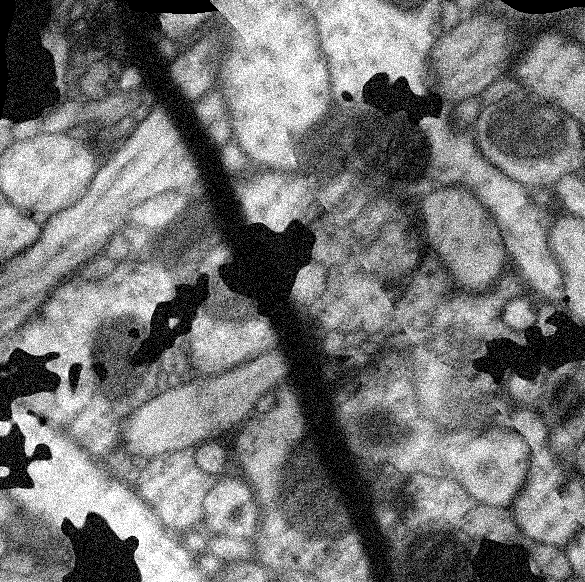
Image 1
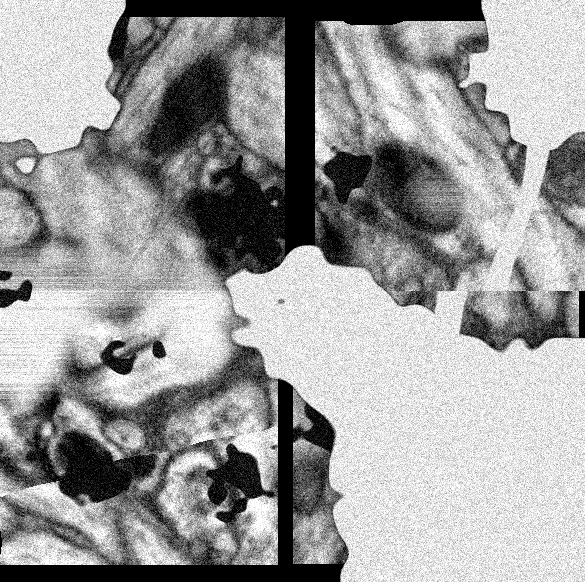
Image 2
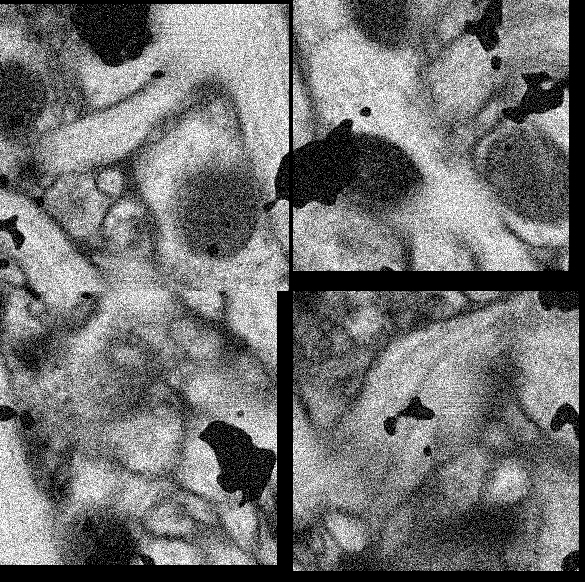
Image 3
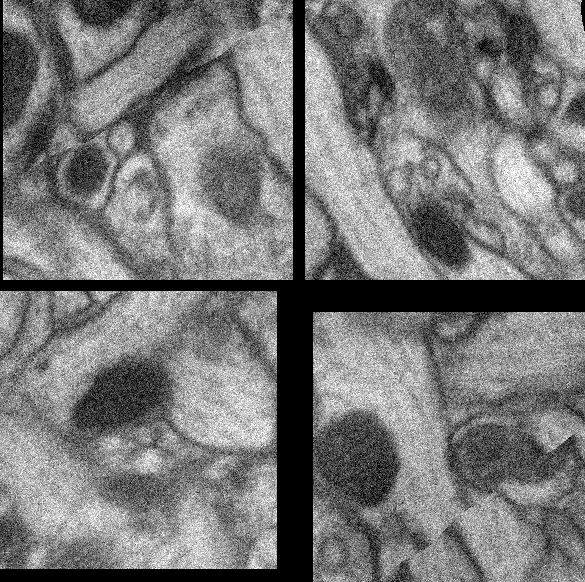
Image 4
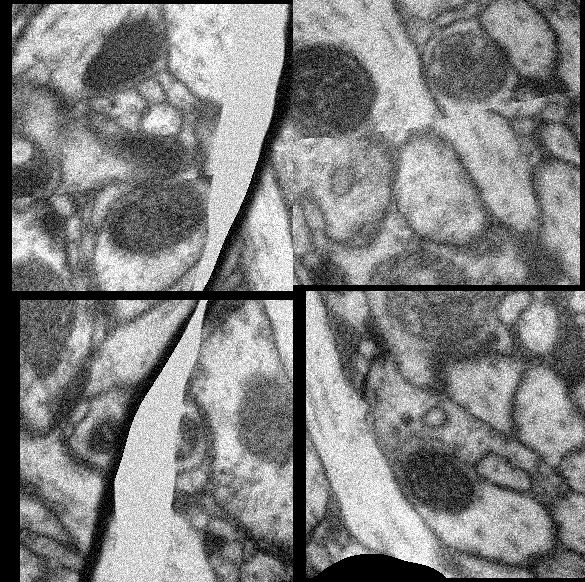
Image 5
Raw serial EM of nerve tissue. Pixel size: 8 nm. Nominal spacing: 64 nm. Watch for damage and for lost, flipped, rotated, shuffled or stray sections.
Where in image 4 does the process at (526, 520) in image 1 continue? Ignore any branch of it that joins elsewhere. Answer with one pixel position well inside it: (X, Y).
(521, 185)

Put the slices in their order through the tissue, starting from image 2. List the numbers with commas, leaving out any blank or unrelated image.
2, 4, 5, 3, 1

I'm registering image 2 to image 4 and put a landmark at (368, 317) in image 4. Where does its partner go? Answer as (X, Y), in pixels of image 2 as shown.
(389, 36)

